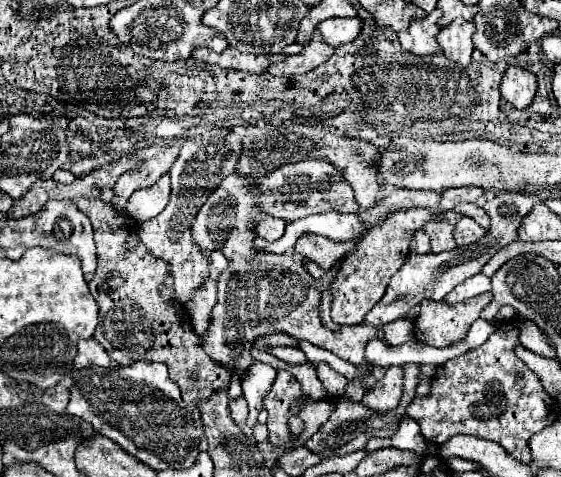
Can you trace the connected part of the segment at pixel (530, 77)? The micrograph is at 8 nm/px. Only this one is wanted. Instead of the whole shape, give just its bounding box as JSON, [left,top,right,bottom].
[501,65,537,109]

